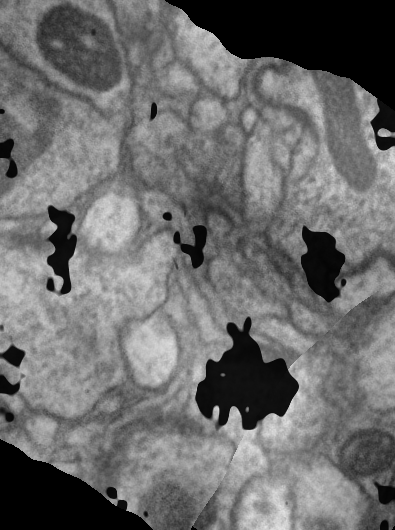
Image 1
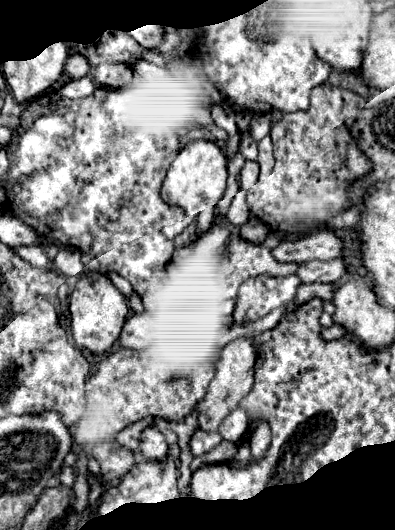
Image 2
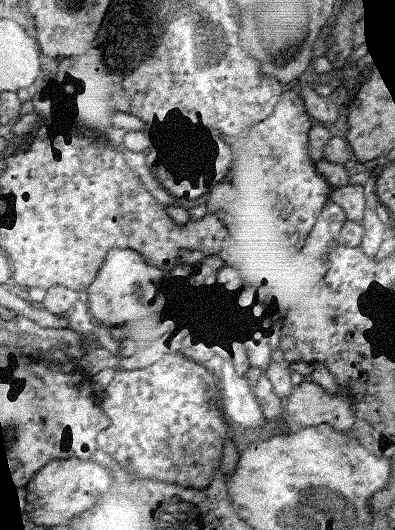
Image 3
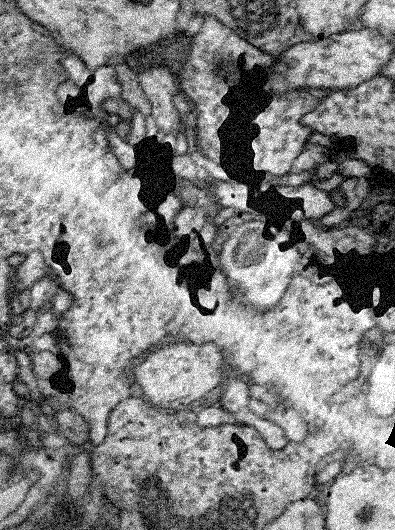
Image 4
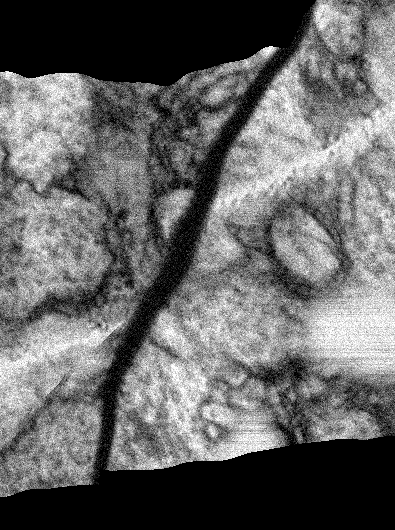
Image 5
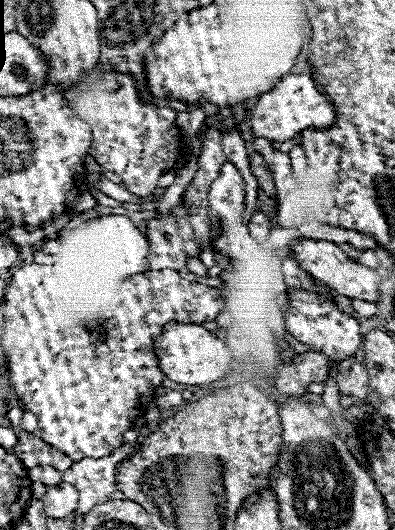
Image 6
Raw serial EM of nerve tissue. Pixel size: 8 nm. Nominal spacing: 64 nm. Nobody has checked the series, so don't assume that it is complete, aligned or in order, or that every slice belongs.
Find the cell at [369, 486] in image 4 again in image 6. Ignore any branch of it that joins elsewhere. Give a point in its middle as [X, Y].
[60, 501]

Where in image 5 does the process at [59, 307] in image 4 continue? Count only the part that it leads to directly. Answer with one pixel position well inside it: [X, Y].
[235, 374]

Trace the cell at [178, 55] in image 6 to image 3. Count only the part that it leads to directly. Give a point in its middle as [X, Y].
[307, 491]

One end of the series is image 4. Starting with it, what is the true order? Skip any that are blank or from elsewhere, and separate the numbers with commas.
4, 5, 3, 2, 1, 6

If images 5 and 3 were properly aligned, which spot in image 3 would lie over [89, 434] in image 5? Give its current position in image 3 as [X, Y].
[389, 402]

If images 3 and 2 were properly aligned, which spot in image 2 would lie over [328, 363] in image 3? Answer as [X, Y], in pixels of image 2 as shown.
[333, 341]

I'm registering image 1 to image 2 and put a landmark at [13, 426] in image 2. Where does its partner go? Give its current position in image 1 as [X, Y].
[69, 80]

